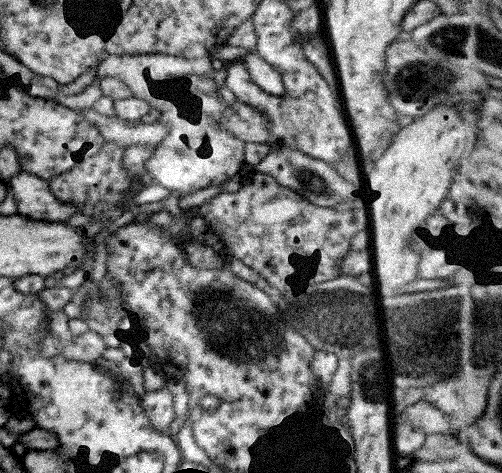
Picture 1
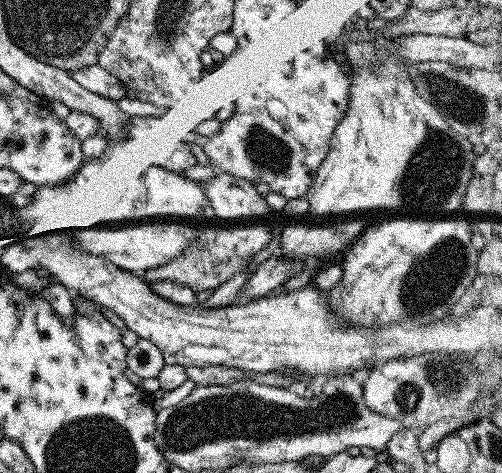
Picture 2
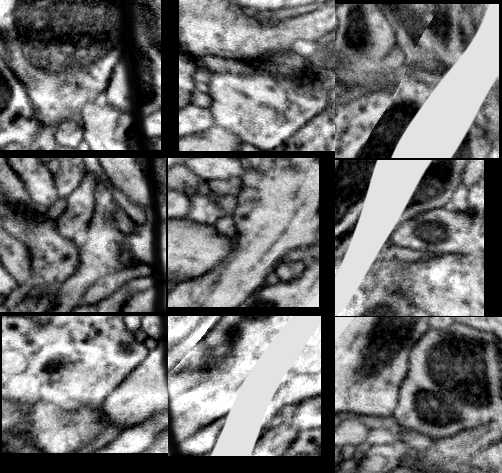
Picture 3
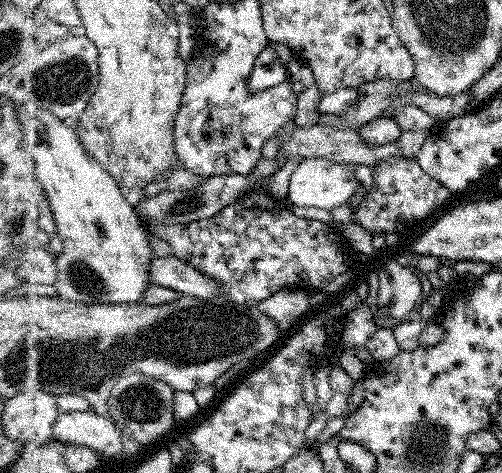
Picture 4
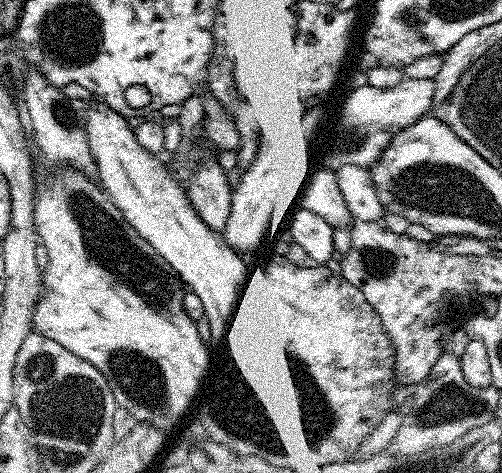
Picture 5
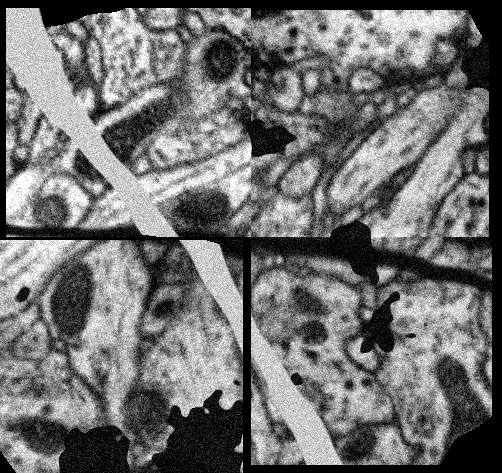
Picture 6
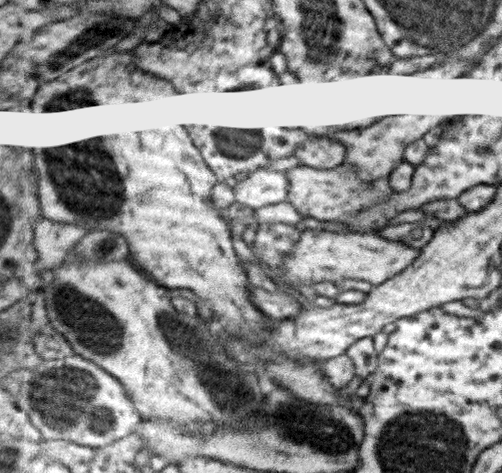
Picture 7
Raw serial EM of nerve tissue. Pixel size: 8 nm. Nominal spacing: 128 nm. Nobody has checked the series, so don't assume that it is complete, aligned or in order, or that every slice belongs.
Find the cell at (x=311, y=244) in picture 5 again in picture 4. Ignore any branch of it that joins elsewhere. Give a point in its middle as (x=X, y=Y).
(x=322, y=184)

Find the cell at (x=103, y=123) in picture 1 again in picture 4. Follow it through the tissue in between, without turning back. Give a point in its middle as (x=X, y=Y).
(x=345, y=145)

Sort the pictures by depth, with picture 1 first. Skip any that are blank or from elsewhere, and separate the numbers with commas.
1, 4, 6, 2, 7, 5, 3

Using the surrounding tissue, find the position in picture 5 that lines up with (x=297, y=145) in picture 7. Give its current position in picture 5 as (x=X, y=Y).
(x=367, y=201)

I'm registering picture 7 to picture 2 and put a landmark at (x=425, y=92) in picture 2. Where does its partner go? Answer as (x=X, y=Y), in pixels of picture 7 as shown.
(x=89, y=52)

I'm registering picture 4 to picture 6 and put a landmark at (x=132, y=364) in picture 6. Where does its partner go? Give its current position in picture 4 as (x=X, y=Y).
(x=97, y=193)

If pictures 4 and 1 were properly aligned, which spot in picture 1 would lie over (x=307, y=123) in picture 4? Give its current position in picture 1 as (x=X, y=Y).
(x=215, y=106)

